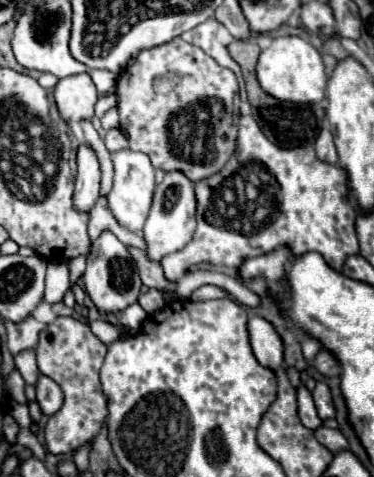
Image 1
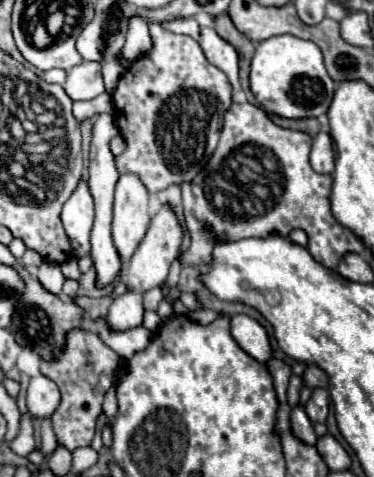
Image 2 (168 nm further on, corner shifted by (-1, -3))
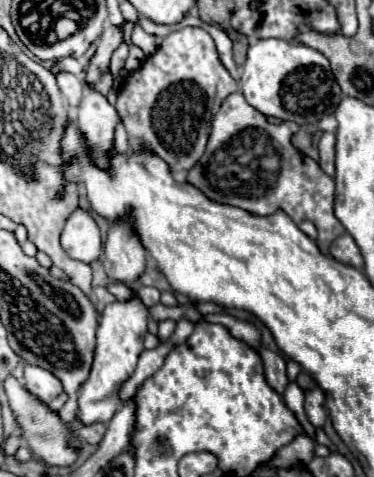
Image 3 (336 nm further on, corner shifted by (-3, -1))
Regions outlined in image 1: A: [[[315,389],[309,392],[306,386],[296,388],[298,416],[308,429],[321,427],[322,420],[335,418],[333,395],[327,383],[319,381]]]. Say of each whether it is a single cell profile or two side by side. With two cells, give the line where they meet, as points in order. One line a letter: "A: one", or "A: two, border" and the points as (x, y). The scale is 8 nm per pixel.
A: two, border (312, 392), (311, 395), (316, 412), (321, 420)

